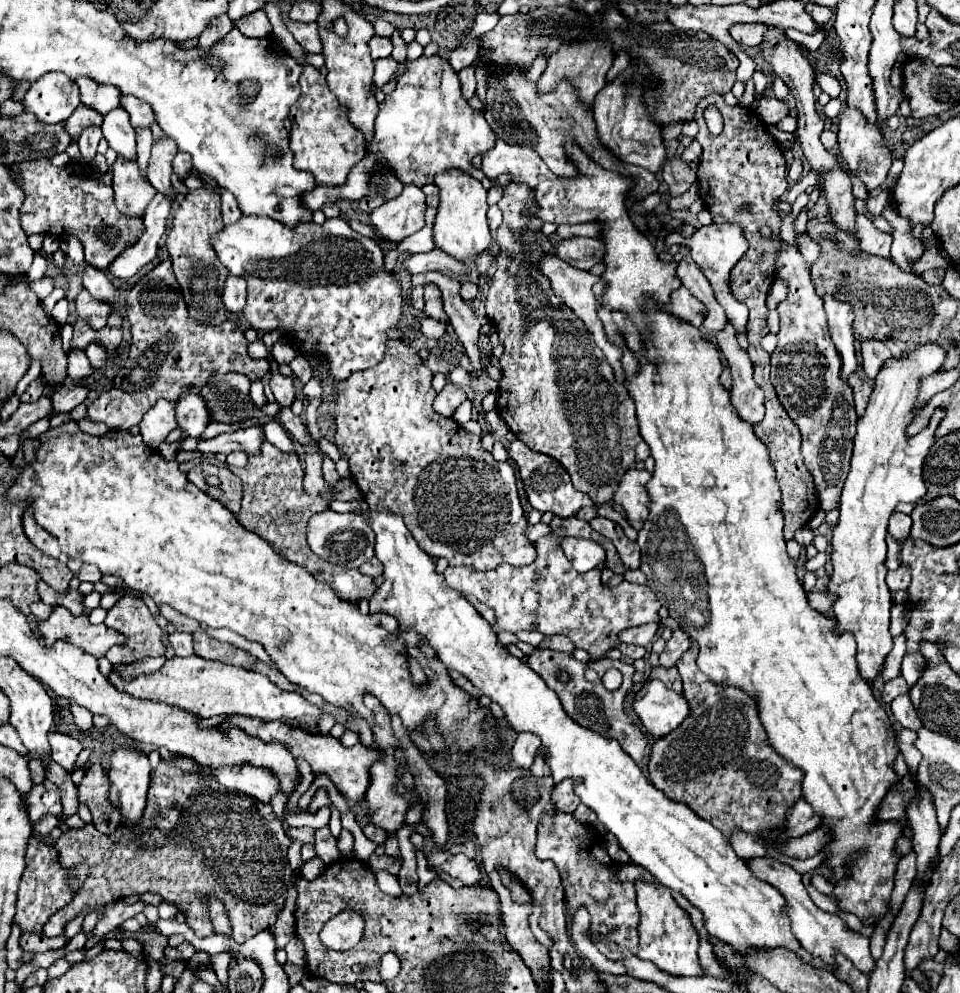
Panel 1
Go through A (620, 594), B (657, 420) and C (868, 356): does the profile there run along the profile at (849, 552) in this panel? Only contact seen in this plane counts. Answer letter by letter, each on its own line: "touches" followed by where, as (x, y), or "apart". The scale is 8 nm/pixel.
A: apart
B: touches (856, 648)
C: touches (881, 368)

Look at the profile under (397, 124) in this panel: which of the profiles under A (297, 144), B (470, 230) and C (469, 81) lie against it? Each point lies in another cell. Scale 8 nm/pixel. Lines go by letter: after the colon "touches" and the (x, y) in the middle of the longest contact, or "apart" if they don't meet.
A: touches (349, 171)
B: touches (457, 169)
C: touches (460, 87)

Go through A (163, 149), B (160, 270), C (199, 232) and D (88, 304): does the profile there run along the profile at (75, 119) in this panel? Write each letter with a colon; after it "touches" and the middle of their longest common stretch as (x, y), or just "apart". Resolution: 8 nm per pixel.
A: apart
B: apart
C: apart
D: apart

